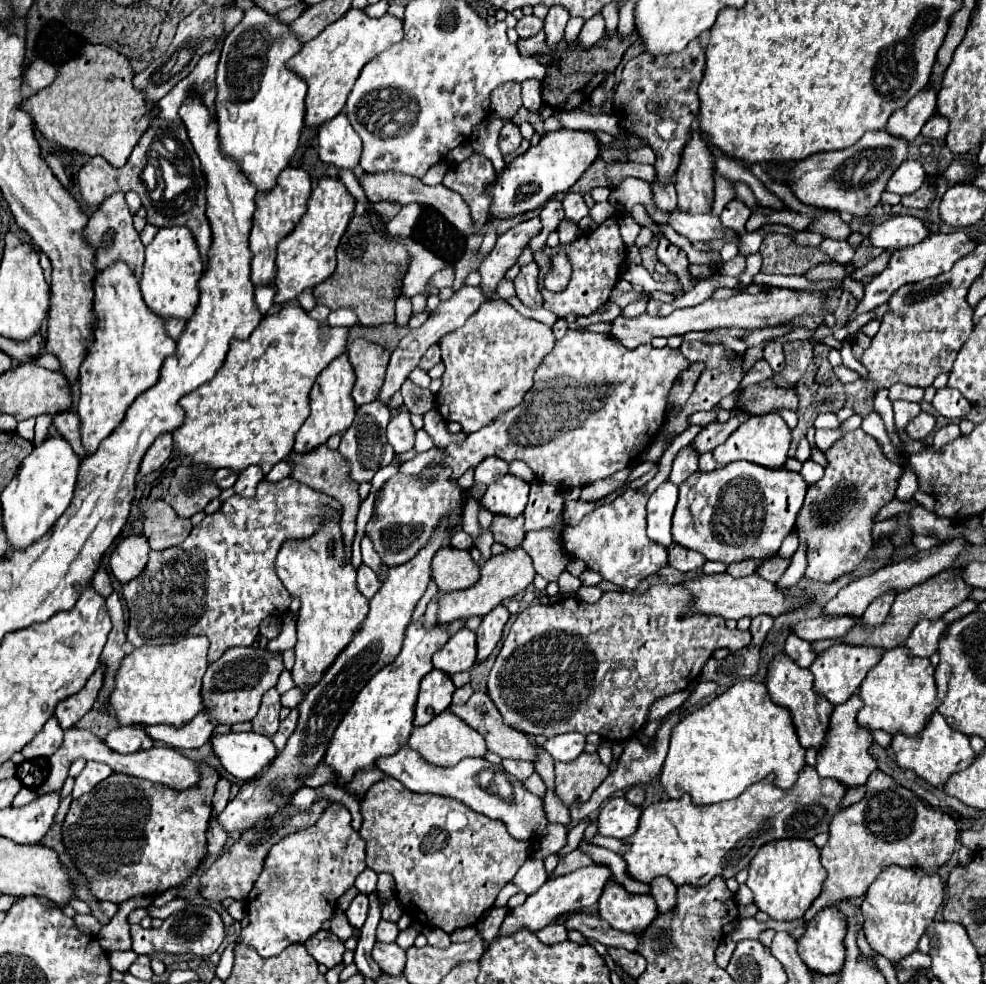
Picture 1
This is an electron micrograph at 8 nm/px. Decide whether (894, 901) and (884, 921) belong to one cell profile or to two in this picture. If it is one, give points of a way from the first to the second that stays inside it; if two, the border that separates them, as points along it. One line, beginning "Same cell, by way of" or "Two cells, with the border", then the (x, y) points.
Same cell, by way of (886, 911)

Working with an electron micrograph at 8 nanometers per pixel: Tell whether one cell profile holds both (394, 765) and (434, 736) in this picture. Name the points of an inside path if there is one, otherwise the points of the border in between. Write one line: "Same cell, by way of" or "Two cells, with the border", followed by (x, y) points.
Two cells, with the border (408, 743), (408, 746), (412, 750), (417, 750), (426, 762), (441, 767), (456, 766), (464, 758), (484, 758)

